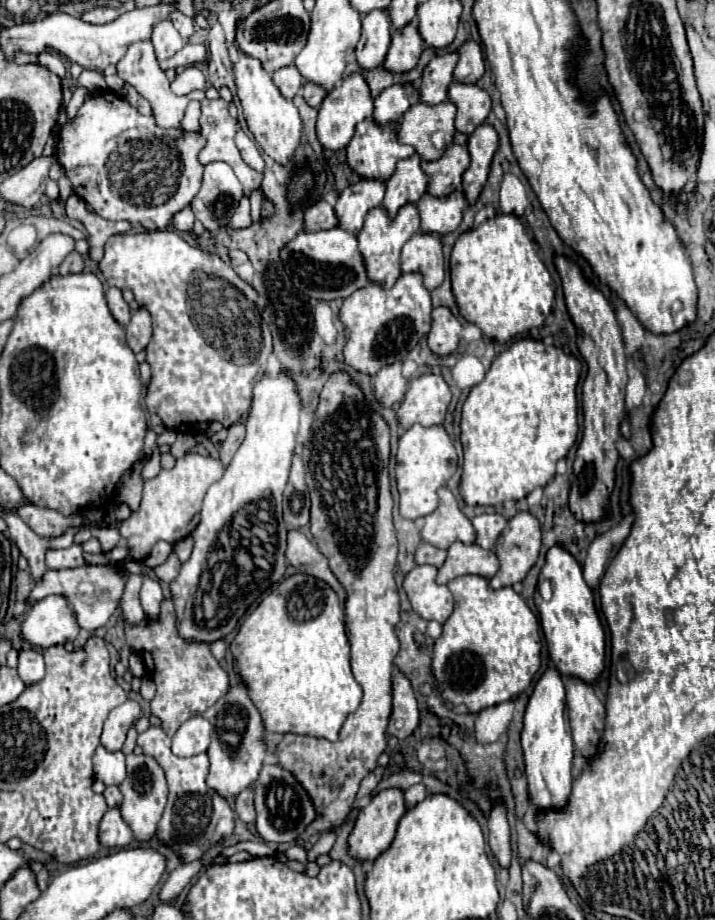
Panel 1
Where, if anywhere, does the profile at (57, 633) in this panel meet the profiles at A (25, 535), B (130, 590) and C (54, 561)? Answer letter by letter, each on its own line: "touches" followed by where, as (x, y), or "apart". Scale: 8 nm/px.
A: apart
B: apart
C: apart

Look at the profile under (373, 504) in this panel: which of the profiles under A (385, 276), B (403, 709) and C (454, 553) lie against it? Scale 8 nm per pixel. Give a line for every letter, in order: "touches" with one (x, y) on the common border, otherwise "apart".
A: apart
B: touches (390, 703)
C: apart

